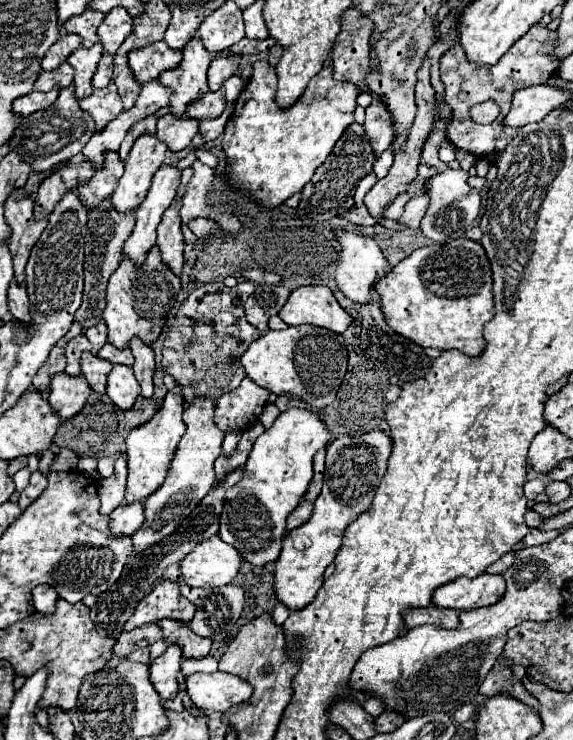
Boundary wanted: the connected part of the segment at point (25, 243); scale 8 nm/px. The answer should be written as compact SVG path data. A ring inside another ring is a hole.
M15 190L7 204L5 204L5 222L11 228L11 240L9 240L9 252L13 256L13 268L15 268L15 282L25 282L25 264L29 258L31 248L39 240L41 232L47 226L47 220L33 220L33 198L23 196L23 190Z

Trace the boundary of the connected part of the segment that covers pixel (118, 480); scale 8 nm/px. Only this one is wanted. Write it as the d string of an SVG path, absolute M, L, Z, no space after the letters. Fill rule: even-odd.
M121 454L114 465L114 474L103 479L97 485L97 494L101 500L101 514L111 514L117 506L125 504L125 490L127 484L127 455Z

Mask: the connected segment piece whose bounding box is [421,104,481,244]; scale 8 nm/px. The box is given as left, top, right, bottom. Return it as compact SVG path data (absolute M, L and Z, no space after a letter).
M437 104L437 108L435 108L435 132L425 142L421 162L435 166L439 170L439 174L435 174L429 182L429 192L427 194L431 196L431 204L429 204L429 208L427 208L427 212L421 220L421 232L427 238L431 238L439 244L449 244L451 240L463 238L465 232L471 228L473 220L477 218L479 204L481 204L479 192L467 184L469 174L465 170L451 170L451 168L447 168L447 164L443 164L439 160L437 150L439 150L439 144L445 140L445 134L447 134L447 120L443 120L439 116L439 104Z

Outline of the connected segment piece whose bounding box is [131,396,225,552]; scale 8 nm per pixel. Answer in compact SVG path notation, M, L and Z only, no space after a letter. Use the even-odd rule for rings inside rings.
M197 396L193 402L185 404L183 420L187 424L187 432L177 446L175 458L171 462L171 468L167 472L163 486L159 490L155 490L151 494L151 498L147 498L143 504L145 506L145 522L139 528L139 532L135 532L135 536L131 536L135 552L147 550L151 544L167 538L179 526L179 522L193 510L193 506L197 502L201 502L203 496L215 484L213 462L221 454L221 444L223 444L225 434L215 426L213 414L215 414L215 400L211 400L207 396Z

